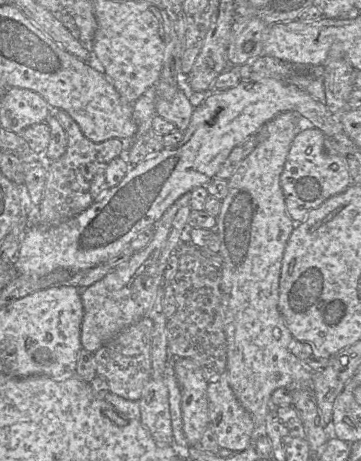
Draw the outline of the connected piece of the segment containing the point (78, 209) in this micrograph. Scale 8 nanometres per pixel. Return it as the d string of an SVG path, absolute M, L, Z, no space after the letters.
M56 110L55 115L66 131L67 147L59 159L48 163L44 192L38 206L40 224L33 226L54 226L86 210L94 201L90 194L90 182L93 177L105 172L111 160L125 155L124 141L121 139L111 138L95 143L84 136L79 125L67 112Z

